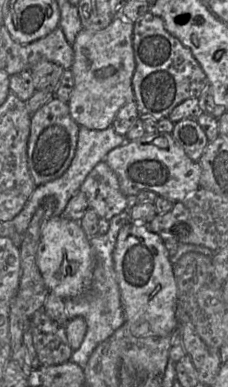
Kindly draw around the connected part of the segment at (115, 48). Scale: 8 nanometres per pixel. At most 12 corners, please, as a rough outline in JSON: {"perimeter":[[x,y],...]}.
{"perimeter":[[115,16],[72,45],[67,102],[79,126],[110,127],[135,100],[134,23]]}

